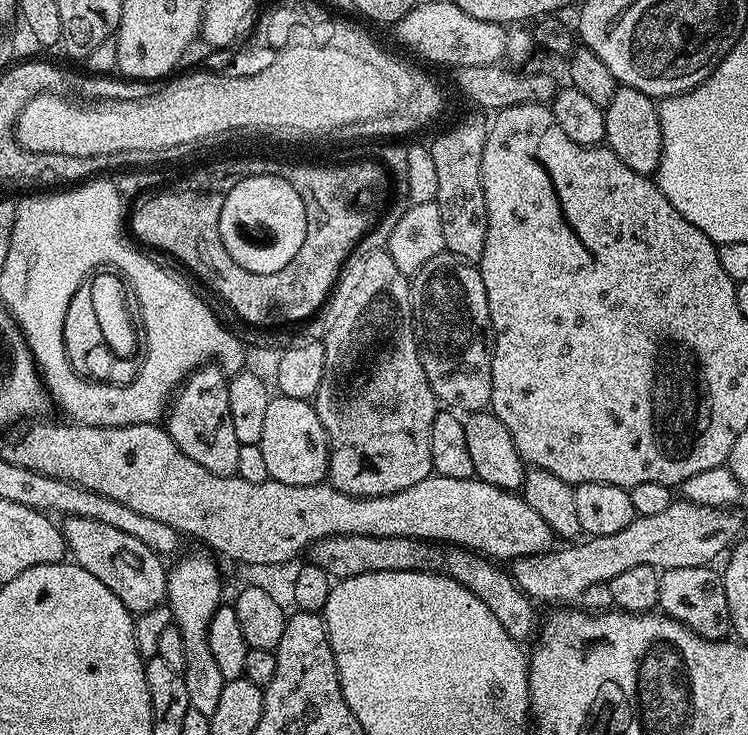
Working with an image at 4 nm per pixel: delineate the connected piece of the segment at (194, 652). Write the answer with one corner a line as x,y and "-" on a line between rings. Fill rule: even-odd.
181,555
176,565
168,568
168,595
166,606
172,612
174,626
182,634
182,643
186,645
186,666
182,673
186,682
186,694
190,694
190,708
202,710
208,717
218,710
218,702
222,699
222,690
226,681
222,678
222,670
218,670
214,662
214,654
210,654
208,627
214,614
222,606
220,600
220,572
216,564
208,556

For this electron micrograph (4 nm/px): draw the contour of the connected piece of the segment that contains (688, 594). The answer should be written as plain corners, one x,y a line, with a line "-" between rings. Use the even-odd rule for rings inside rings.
682,566
660,572
658,608
665,616
685,624
694,634
707,640
723,640
732,632
730,602
726,602
724,577
712,566

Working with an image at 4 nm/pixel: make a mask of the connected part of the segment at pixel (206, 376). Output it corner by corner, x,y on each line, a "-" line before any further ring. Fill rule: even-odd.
209,362
203,368
197,368
173,395
166,413
166,427
178,450
182,450
186,458
194,458
198,466
206,466
210,474
219,476
236,475
241,446
230,419
228,381
224,369
215,363

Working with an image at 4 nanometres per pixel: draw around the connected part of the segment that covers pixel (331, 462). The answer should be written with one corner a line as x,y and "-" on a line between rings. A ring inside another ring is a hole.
379,252
370,254
366,261
360,265
357,275
350,278
348,289
343,296
342,307
334,320
330,334
324,339
324,353
326,366
324,377
314,397
314,407
321,419
322,426
328,435
328,472
327,479
333,488
344,492
347,496
390,496
395,492
405,492
416,482
422,482
427,476
433,475
432,455
430,454
430,430
434,430
434,418
438,411
438,401
430,382
426,378
424,364
420,360
421,345
416,344
416,332
412,329
412,316
414,320
414,305
412,303
412,285
409,277
398,270
397,264
390,253

